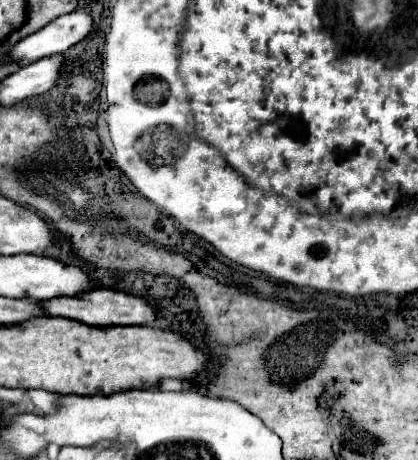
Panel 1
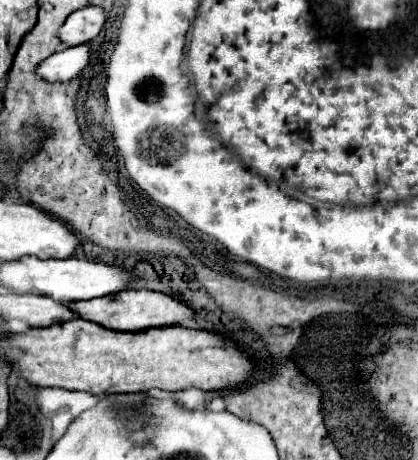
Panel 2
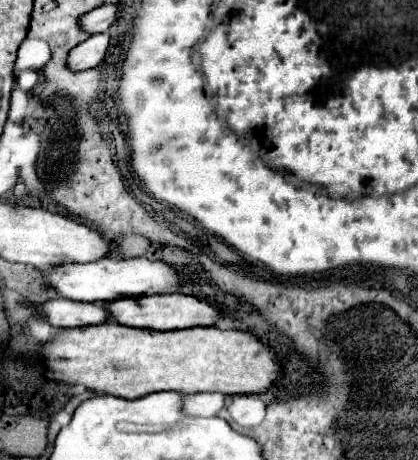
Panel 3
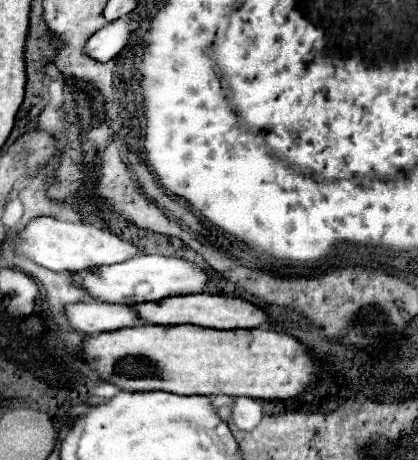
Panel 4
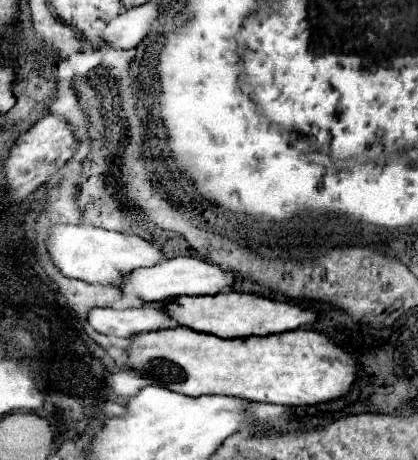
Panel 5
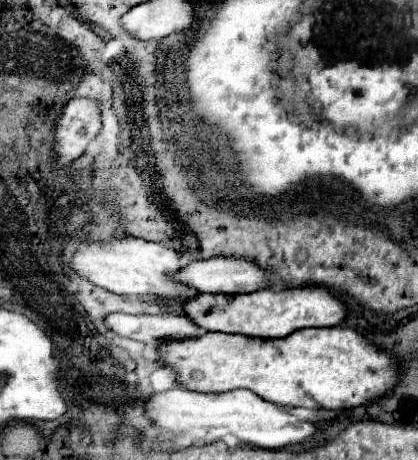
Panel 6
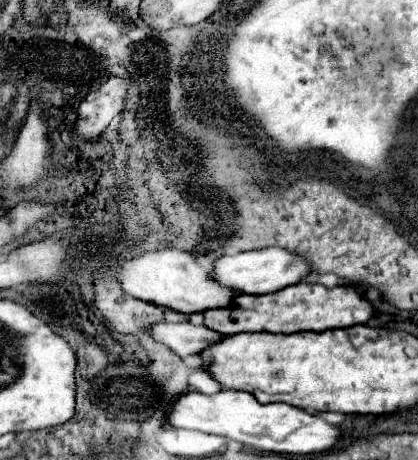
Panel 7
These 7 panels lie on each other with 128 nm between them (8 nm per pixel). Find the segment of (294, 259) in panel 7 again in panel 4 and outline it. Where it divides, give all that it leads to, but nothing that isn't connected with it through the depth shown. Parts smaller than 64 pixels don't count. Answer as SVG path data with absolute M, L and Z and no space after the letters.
M140 254L132 260L112 264L112 266L100 266L100 268L88 268L84 272L72 272L72 284L88 290L94 298L110 304L140 304L140 302L154 302L168 296L184 296L192 292L202 292L206 286L206 274L192 262L186 262L182 258L166 258L166 256L150 256Z

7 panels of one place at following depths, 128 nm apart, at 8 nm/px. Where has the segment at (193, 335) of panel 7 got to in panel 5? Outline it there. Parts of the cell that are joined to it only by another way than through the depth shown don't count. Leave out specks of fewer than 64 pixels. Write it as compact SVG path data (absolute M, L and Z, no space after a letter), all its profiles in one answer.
M144 306L144 308L126 308L126 310L116 310L116 308L92 308L86 316L88 324L100 332L100 334L110 334L110 336L120 336L120 338L132 338L138 332L150 332L150 330L158 330L158 328L174 328L178 324L174 324L172 318L166 316L166 312L160 312L156 308Z

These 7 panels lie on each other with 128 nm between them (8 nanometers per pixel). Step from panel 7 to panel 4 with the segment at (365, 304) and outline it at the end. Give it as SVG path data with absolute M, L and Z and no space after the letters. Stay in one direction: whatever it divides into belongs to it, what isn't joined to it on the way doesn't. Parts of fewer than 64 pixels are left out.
M186 294L186 296L172 296L158 302L144 302L136 304L136 312L148 324L196 324L202 328L216 328L216 330L238 330L238 328L256 328L258 324L268 320L268 314L254 304L232 298L232 296L210 296L210 294Z

